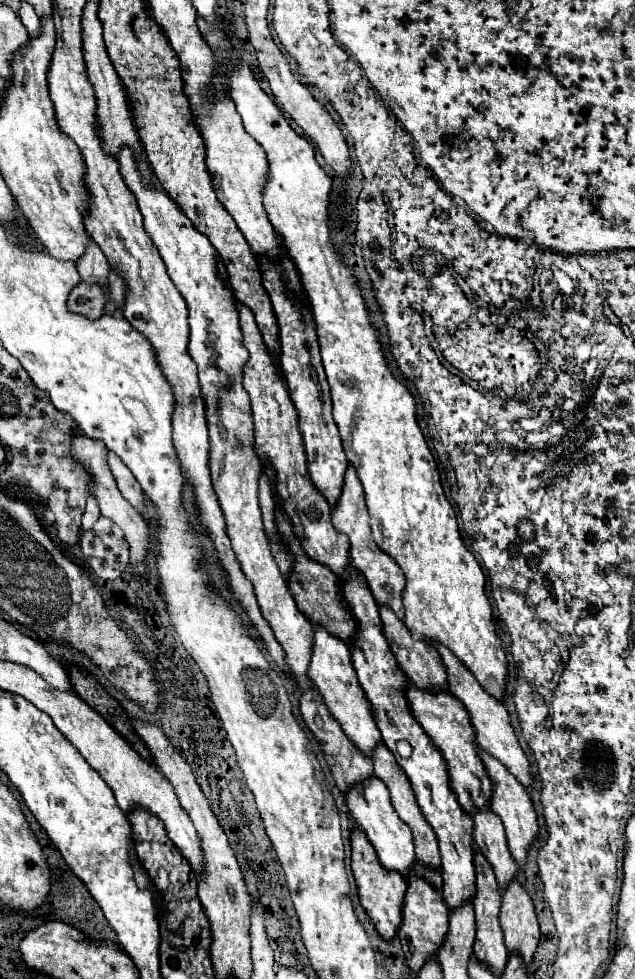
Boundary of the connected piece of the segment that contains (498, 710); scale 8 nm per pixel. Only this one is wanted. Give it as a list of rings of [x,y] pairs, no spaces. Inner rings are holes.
[[[437,647],[445,667],[447,667],[447,675],[449,675],[449,689],[451,693],[465,705],[465,709],[469,711],[471,715],[471,723],[475,727],[475,737],[477,737],[477,745],[487,751],[491,757],[495,757],[497,761],[501,761],[511,775],[517,777],[517,781],[525,787],[525,789],[531,789],[533,787],[533,777],[531,777],[531,769],[529,769],[529,761],[515,737],[515,731],[509,723],[509,715],[507,715],[507,709],[503,705],[499,705],[499,701],[495,701],[489,693],[485,693],[485,689],[479,685],[479,681],[473,679],[471,671],[467,671],[463,667],[463,663],[451,653],[447,651],[447,647]]]

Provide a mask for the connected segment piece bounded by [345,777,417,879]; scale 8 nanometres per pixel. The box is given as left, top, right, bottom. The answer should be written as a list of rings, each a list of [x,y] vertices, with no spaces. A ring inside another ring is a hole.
[[[371,777],[371,779],[367,779],[367,783],[359,783],[359,785],[351,787],[351,793],[347,793],[345,803],[349,807],[349,813],[355,817],[357,825],[365,831],[369,843],[375,847],[381,865],[389,871],[403,873],[405,879],[407,879],[407,875],[411,873],[411,867],[417,861],[415,859],[413,835],[411,835],[411,829],[395,813],[395,809],[391,805],[391,799],[389,799],[389,791],[381,783],[381,779]]]

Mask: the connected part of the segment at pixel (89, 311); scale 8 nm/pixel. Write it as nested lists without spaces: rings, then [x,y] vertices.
[[[79,283],[67,299],[69,311],[87,315],[89,319],[99,319],[103,315],[103,305],[105,305],[105,293],[101,285],[87,285]]]

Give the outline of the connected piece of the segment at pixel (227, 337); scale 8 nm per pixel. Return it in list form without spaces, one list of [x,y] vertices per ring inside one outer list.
[[[123,147],[119,153],[121,177],[127,183],[129,191],[135,195],[137,205],[143,213],[143,223],[153,243],[157,245],[169,277],[181,291],[189,307],[189,345],[187,351],[199,367],[199,387],[205,401],[205,419],[209,427],[209,469],[213,479],[213,489],[219,497],[219,507],[225,517],[225,531],[231,539],[231,547],[235,557],[245,571],[245,577],[253,583],[257,605],[273,629],[275,639],[281,643],[285,651],[285,661],[291,677],[297,681],[299,691],[307,691],[313,687],[311,679],[307,679],[307,667],[311,661],[311,631],[313,625],[305,615],[299,613],[295,599],[291,597],[287,583],[283,583],[283,575],[277,569],[277,563],[271,557],[267,535],[261,523],[261,511],[257,501],[257,481],[261,475],[259,457],[253,451],[253,419],[249,407],[249,395],[241,385],[243,363],[247,361],[247,349],[241,343],[241,327],[239,327],[239,311],[233,299],[233,291],[227,281],[219,275],[217,263],[219,255],[211,247],[209,239],[201,235],[193,223],[183,215],[183,211],[175,205],[173,199],[161,189],[147,189],[143,185],[141,173],[137,169],[137,161],[129,147]]]

